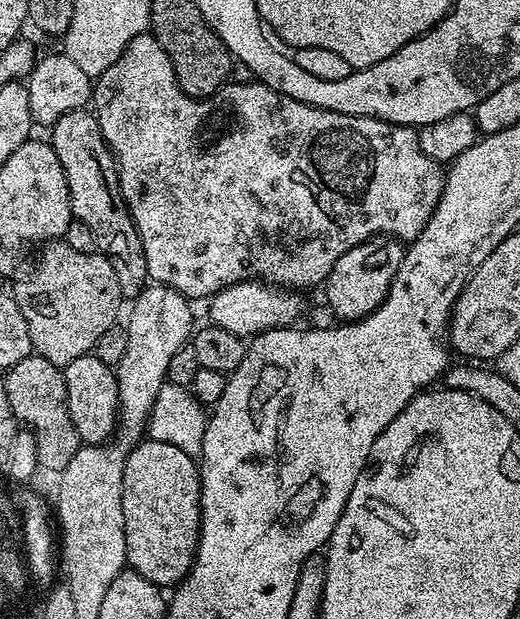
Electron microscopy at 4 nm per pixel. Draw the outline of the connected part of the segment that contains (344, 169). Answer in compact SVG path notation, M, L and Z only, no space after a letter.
M151 32L134 36L122 56L118 56L118 60L114 60L114 64L110 64L106 72L94 79L90 106L100 125L100 134L106 140L108 149L116 156L116 169L120 172L120 191L146 252L149 279L162 286L174 287L189 300L204 297L207 299L225 286L253 280L297 292L305 292L311 286L319 287L327 282L330 268L336 263L338 256L350 252L350 248L366 240L387 234L389 238L399 238L405 244L415 242L422 228L426 228L444 191L445 167L430 160L430 156L422 152L418 144L418 133L413 127L395 126L393 122L383 122L377 118L359 118L307 106L302 104L302 100L282 96L282 92L263 86L258 81L238 84L229 80L209 98L191 98L178 84L176 73L170 64L170 56L166 56L162 44L158 44Z

